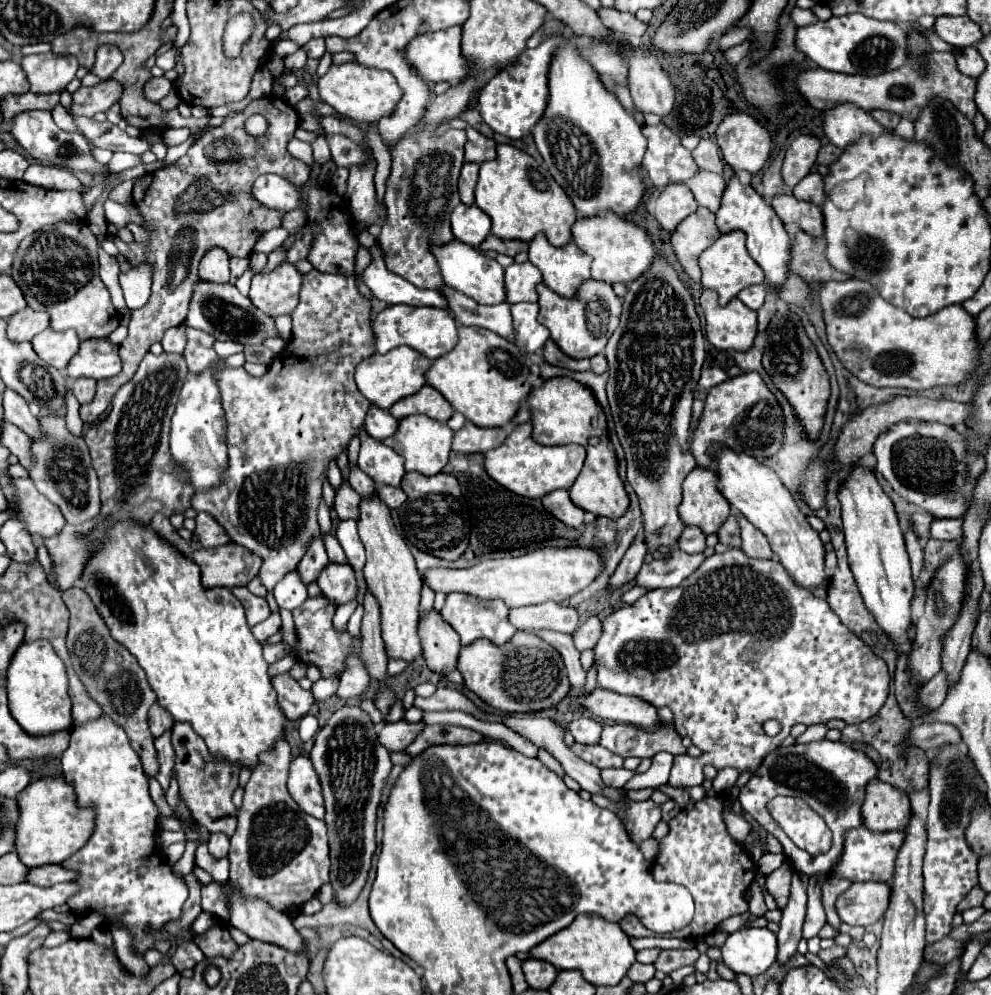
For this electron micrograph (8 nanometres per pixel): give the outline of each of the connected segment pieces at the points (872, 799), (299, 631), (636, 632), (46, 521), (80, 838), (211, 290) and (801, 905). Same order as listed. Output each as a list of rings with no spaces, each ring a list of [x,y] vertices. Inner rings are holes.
[[[872,780],[866,788],[866,800],[862,806],[864,826],[874,832],[904,830],[910,822],[912,806],[906,792],[886,784],[882,780]]]
[[[324,596],[318,598],[308,598],[300,608],[292,610],[294,614],[294,624],[296,624],[296,636],[298,636],[298,660],[304,664],[316,664],[322,670],[322,676],[336,676],[342,674],[346,668],[346,658],[352,650],[352,638],[348,632],[338,634],[332,628],[332,616],[334,616],[336,606],[328,602]]]
[[[740,548],[728,550],[724,554],[712,554],[680,586],[670,588],[670,590],[650,590],[636,604],[622,606],[614,614],[610,614],[602,624],[604,624],[602,638],[598,640],[598,644],[594,648],[594,662],[596,662],[596,668],[598,668],[598,686],[614,690],[618,694],[638,696],[638,698],[650,702],[656,708],[668,706],[674,712],[676,732],[680,736],[688,736],[692,740],[692,744],[696,744],[698,748],[704,750],[700,758],[690,758],[686,754],[674,756],[674,766],[672,766],[672,774],[670,774],[668,784],[676,786],[676,788],[700,786],[704,782],[704,766],[706,764],[712,764],[716,770],[732,766],[732,768],[738,768],[738,772],[754,774],[758,770],[758,766],[762,764],[764,756],[774,752],[782,744],[782,740],[790,734],[790,728],[794,724],[806,724],[806,726],[824,724],[832,718],[840,718],[846,724],[864,722],[864,720],[872,718],[884,706],[884,702],[888,698],[890,674],[888,674],[888,668],[886,668],[884,660],[878,658],[858,636],[854,636],[838,620],[838,616],[832,612],[832,608],[826,604],[826,600],[816,596],[810,590],[804,590],[804,588],[796,586],[778,560],[754,560],[754,558],[748,558]],[[770,718],[776,718],[782,724],[780,734],[774,736],[774,738],[766,736],[766,732],[762,730],[762,724]]]
[[[14,478],[18,488],[18,520],[22,520],[30,534],[52,538],[62,532],[66,520],[62,512],[42,496],[30,478]]]
[[[40,778],[30,782],[18,796],[18,828],[14,828],[16,854],[28,868],[44,864],[62,864],[80,850],[94,828],[94,812],[76,806],[74,788],[64,778]]]
[[[198,280],[194,284],[194,296],[190,300],[188,316],[186,316],[186,326],[200,328],[208,334],[212,334],[216,340],[236,340],[242,342],[244,346],[248,344],[262,344],[264,338],[278,336],[274,328],[274,320],[266,316],[262,310],[254,308],[254,304],[242,296],[234,284],[210,284],[206,280]]]
[[[802,874],[792,876],[792,890],[786,908],[782,910],[780,930],[778,930],[778,962],[786,964],[798,948],[802,938],[802,924],[806,914],[806,886],[808,878]]]

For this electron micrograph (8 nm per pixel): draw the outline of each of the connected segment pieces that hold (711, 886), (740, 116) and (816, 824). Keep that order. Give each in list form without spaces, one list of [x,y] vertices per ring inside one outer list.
[[[710,792],[706,798],[696,802],[692,808],[682,810],[676,818],[672,818],[668,822],[670,832],[668,832],[668,836],[664,836],[660,840],[660,852],[652,864],[652,876],[658,882],[682,882],[682,886],[686,886],[690,890],[690,894],[694,896],[696,914],[694,914],[694,920],[684,928],[684,938],[706,936],[712,930],[716,930],[722,920],[726,920],[734,914],[744,914],[748,910],[744,892],[750,886],[750,882],[756,878],[756,868],[754,868],[754,862],[748,856],[746,848],[740,846],[738,842],[734,842],[730,838],[730,834],[726,832],[726,826],[722,822],[722,810],[726,806],[728,806],[726,796],[716,796]]]
[[[736,112],[726,116],[718,130],[716,142],[722,150],[722,158],[734,170],[748,170],[756,174],[770,154],[770,134],[748,114]]]
[[[776,796],[768,804],[768,812],[782,826],[790,840],[808,854],[830,850],[832,836],[826,822],[804,802],[792,796]]]

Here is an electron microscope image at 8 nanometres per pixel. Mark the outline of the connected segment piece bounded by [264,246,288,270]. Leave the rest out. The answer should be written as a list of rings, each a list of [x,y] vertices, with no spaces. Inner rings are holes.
[[[278,246],[276,250],[272,250],[268,254],[268,264],[266,264],[264,270],[274,270],[282,260],[286,260],[286,254],[288,254],[288,248],[282,248],[282,246]]]

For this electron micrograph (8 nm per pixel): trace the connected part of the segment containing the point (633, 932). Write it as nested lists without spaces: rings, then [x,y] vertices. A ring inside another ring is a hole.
[[[626,916],[622,922],[620,922],[620,928],[628,934],[628,936],[634,936],[634,938],[644,938],[644,936],[654,936],[652,932],[648,932],[638,918],[634,916]]]

